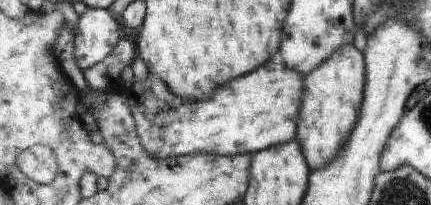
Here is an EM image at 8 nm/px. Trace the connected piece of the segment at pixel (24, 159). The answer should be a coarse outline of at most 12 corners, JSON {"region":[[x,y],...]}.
{"region":[[43,144],[22,151],[16,165],[32,181],[51,184],[59,162]]}

